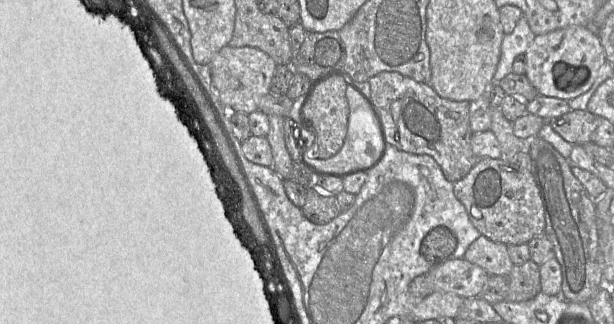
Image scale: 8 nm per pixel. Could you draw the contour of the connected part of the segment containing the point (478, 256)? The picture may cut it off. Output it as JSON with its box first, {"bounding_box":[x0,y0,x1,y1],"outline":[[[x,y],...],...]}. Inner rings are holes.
{"bounding_box":[464,235,514,275],"outline":[[[480,235],[470,244],[464,259],[484,269],[489,275],[509,275],[514,264],[508,246]]]}

